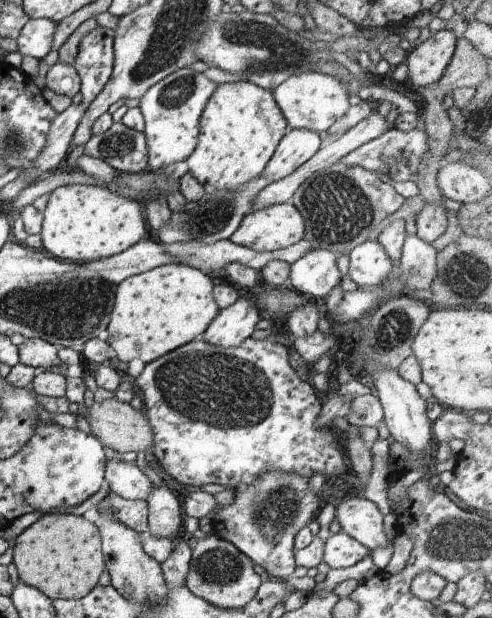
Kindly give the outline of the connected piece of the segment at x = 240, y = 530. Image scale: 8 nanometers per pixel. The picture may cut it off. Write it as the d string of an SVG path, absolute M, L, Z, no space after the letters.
M271 473L259 476L247 487L234 490L235 501L229 506L221 506L216 510L213 533L233 544L248 560L258 564L272 577L286 581L296 568L294 556L294 539L298 531L307 524L308 520L319 508L319 497L321 492L314 493L308 488L309 479L288 473Z

